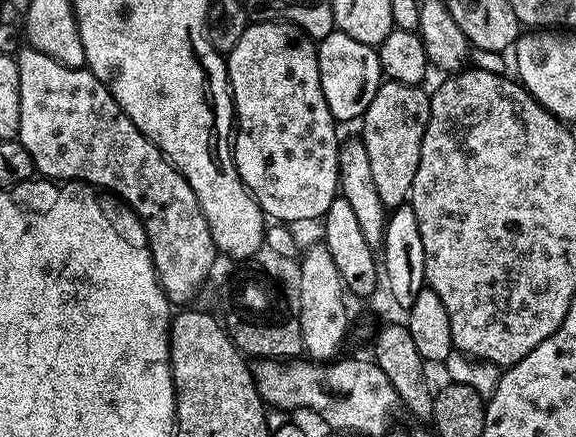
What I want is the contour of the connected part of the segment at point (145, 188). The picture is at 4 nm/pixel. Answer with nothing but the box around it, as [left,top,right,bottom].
[17,47,217,307]

